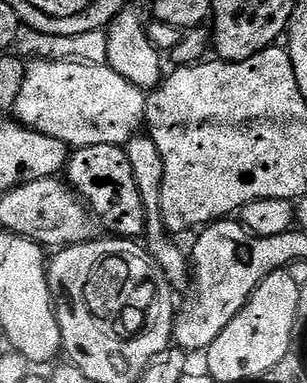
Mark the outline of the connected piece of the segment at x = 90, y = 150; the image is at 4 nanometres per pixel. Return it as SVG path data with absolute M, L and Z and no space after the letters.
M90 145L71 152L66 179L73 191L88 204L93 216L105 227L105 232L121 239L135 240L144 235L146 199L140 196L132 159L121 145Z

